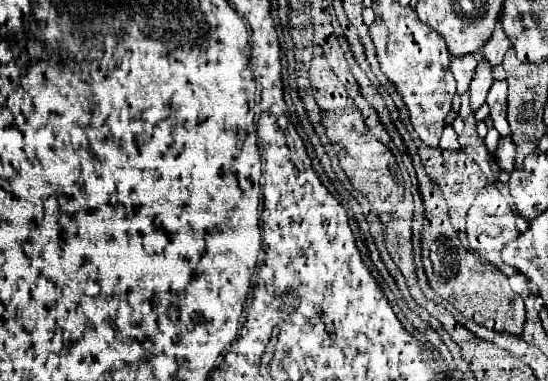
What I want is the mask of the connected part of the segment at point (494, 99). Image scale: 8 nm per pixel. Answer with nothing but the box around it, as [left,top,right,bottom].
[488,80,510,136]

